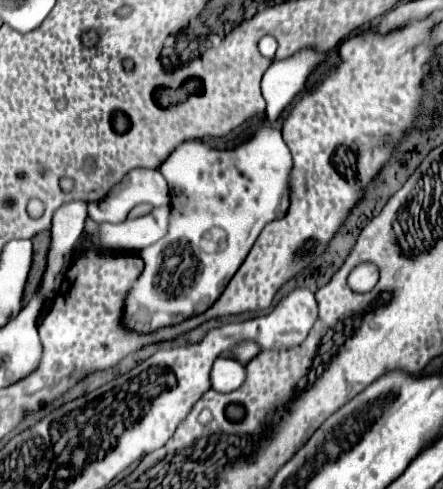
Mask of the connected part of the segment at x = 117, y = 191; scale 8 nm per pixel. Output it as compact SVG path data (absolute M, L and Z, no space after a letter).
M130 170L102 200L88 204L88 216L94 222L122 222L142 202L150 202L152 206L170 204L166 180L158 170Z

